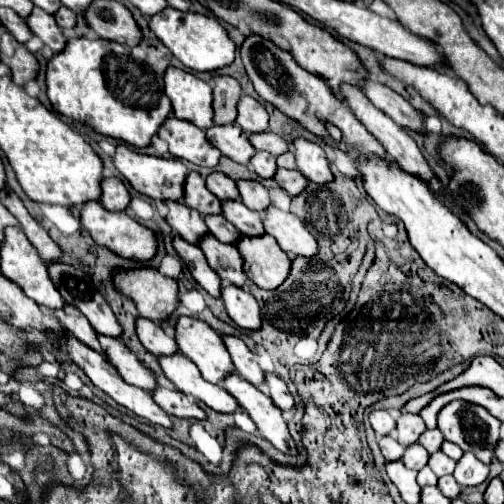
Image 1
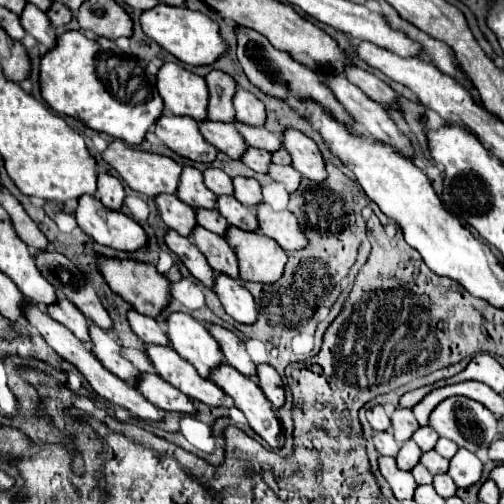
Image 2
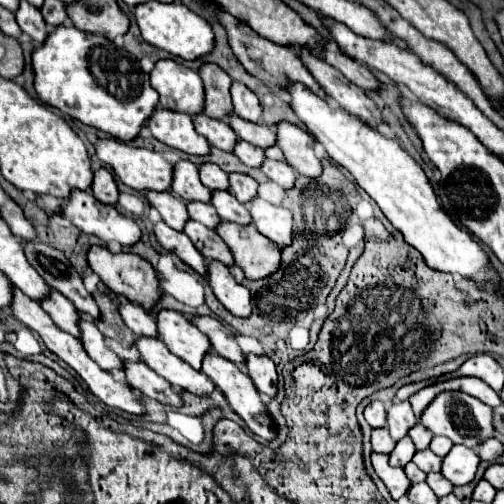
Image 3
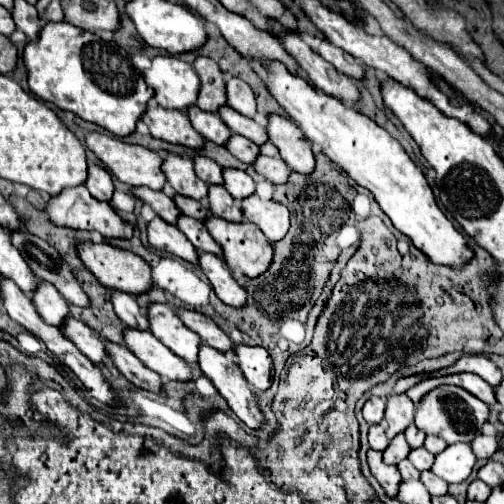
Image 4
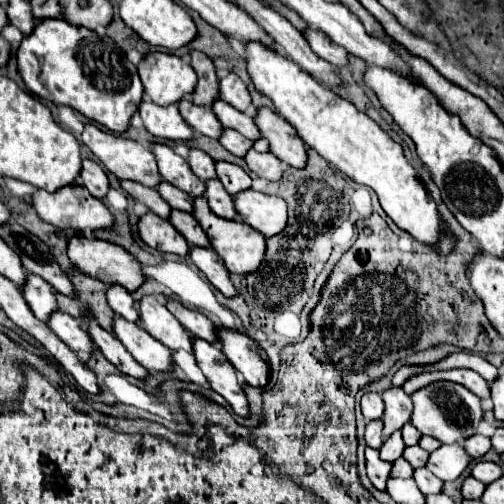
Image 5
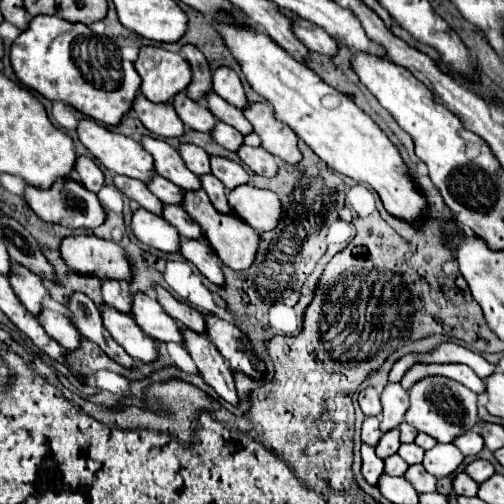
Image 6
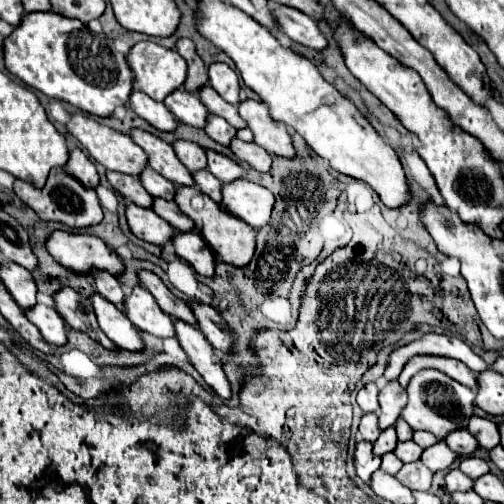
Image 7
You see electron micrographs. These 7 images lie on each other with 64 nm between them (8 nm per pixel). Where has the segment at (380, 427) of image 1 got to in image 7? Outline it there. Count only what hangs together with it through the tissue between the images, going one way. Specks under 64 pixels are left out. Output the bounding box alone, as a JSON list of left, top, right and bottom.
[358,384,378,414]

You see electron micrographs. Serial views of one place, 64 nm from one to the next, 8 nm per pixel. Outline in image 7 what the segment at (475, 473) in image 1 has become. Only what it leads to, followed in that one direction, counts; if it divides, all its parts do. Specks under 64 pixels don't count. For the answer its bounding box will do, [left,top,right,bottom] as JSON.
[422,442,458,472]

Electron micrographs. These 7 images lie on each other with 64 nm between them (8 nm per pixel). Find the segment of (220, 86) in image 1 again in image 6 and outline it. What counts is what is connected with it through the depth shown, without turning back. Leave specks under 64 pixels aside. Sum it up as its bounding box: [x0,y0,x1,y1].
[182,44,212,102]

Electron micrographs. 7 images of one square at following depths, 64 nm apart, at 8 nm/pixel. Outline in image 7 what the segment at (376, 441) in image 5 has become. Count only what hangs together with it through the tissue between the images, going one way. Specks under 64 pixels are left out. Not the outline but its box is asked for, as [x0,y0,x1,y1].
[360,414,380,442]

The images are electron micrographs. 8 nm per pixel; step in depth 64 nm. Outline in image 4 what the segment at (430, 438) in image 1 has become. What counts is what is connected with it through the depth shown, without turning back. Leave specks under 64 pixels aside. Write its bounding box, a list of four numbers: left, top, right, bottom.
[404,424,426,448]

